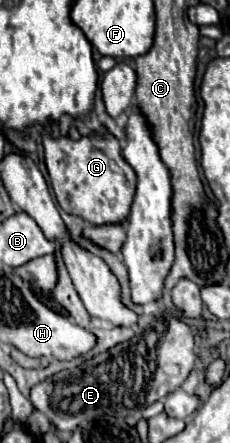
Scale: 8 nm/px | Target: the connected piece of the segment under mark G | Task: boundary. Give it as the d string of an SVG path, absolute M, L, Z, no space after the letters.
M106 128L92 136L80 136L78 140L72 140L70 136L44 136L42 142L52 190L58 204L68 214L80 216L90 224L122 222L128 216L136 190L136 174L122 158L118 140Z

